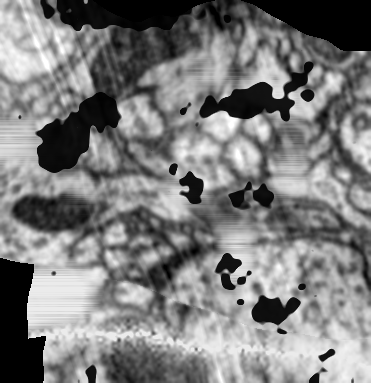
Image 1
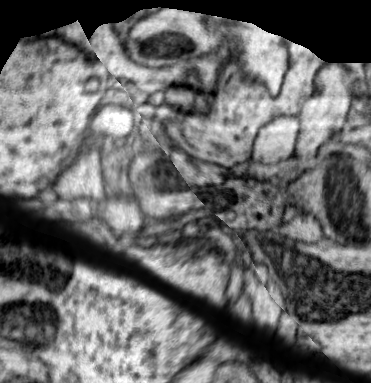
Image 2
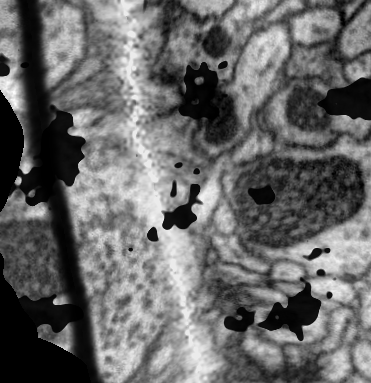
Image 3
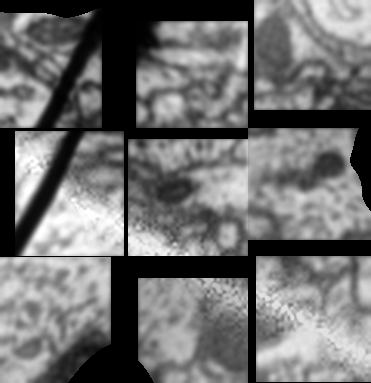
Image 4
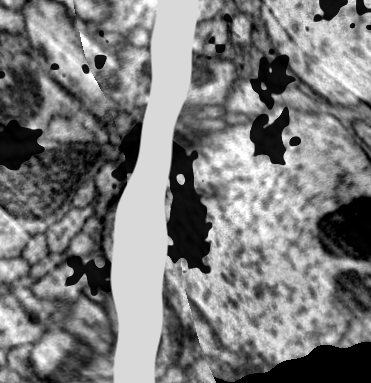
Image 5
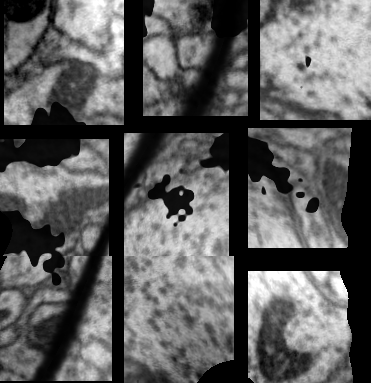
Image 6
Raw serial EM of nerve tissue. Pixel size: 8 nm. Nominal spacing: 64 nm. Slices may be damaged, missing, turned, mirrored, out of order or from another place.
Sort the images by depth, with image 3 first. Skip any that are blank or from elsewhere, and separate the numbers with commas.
3, 5, 2, 6, 4, 1

